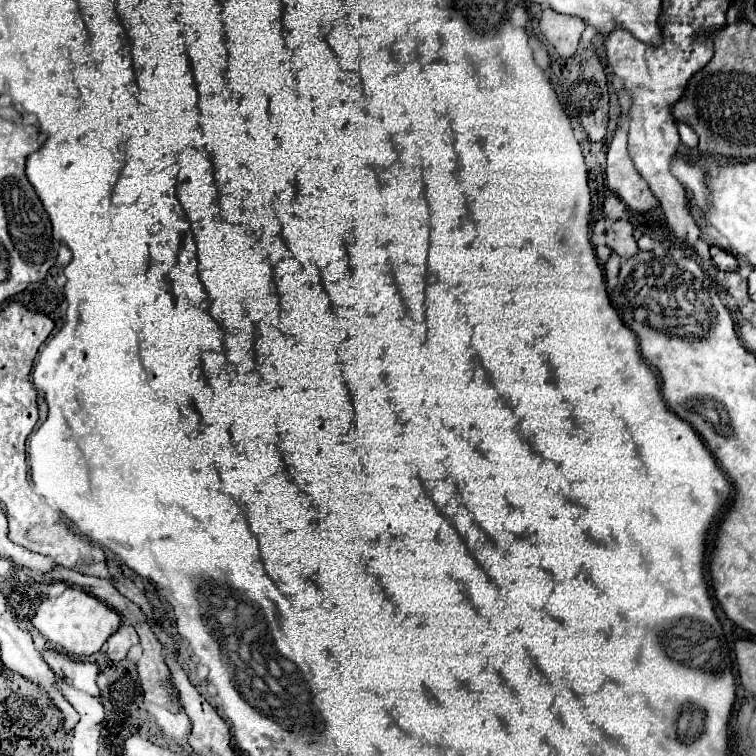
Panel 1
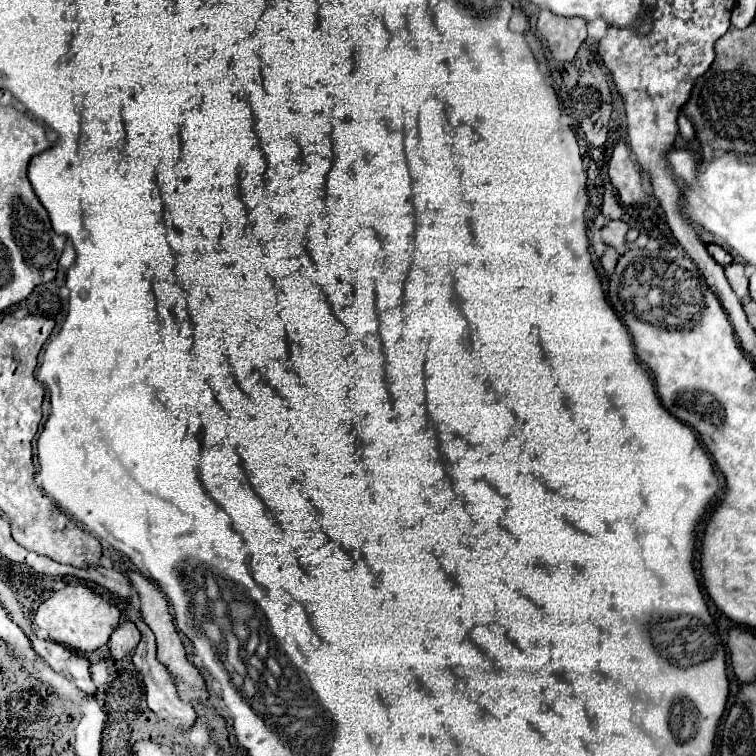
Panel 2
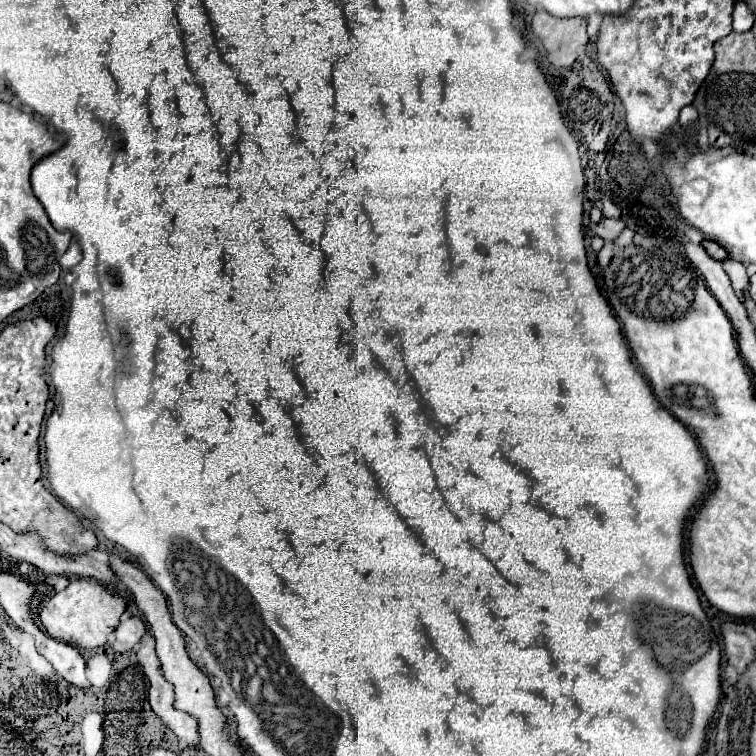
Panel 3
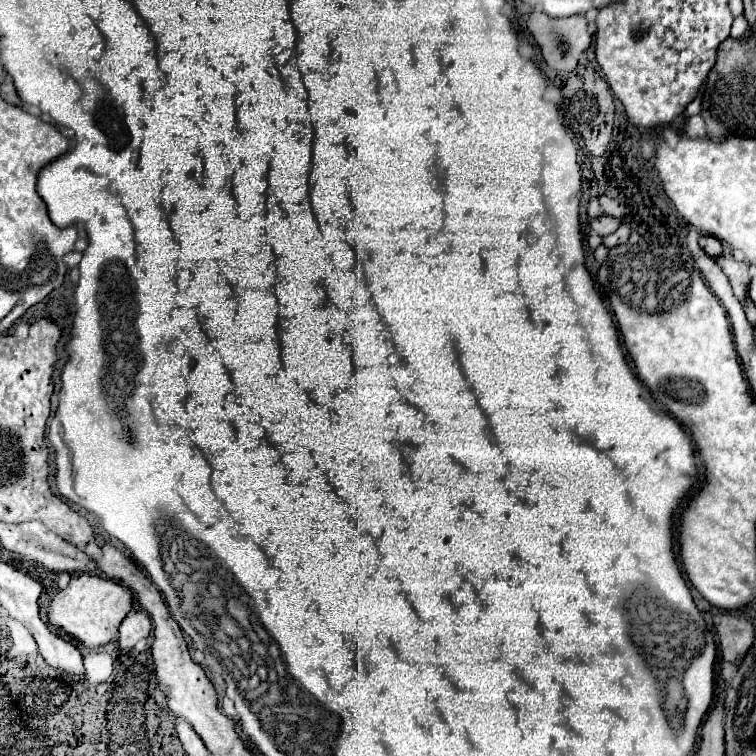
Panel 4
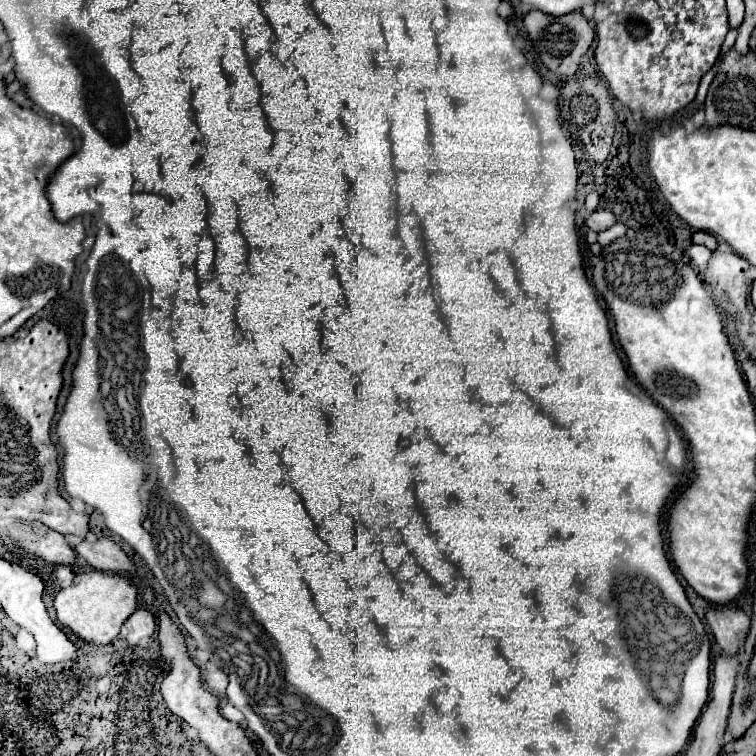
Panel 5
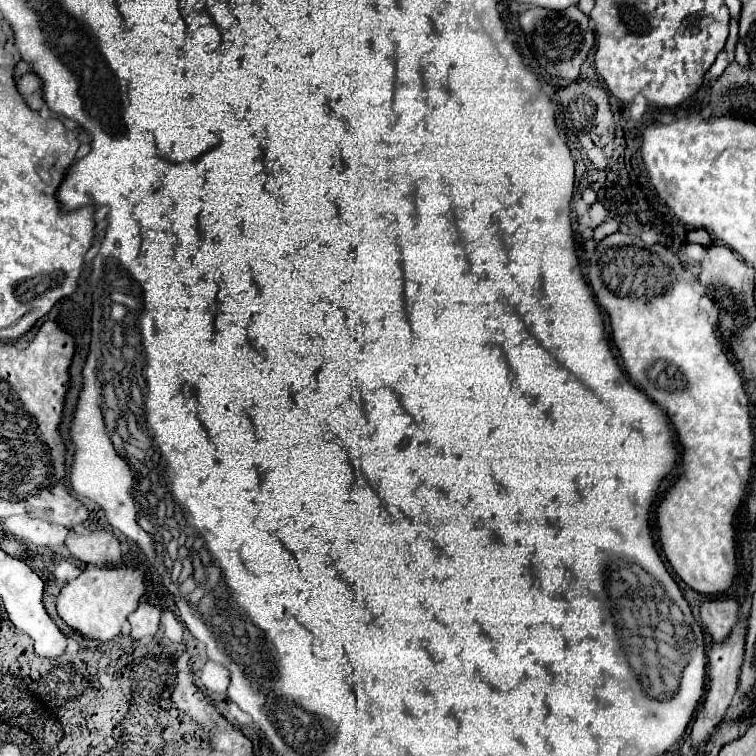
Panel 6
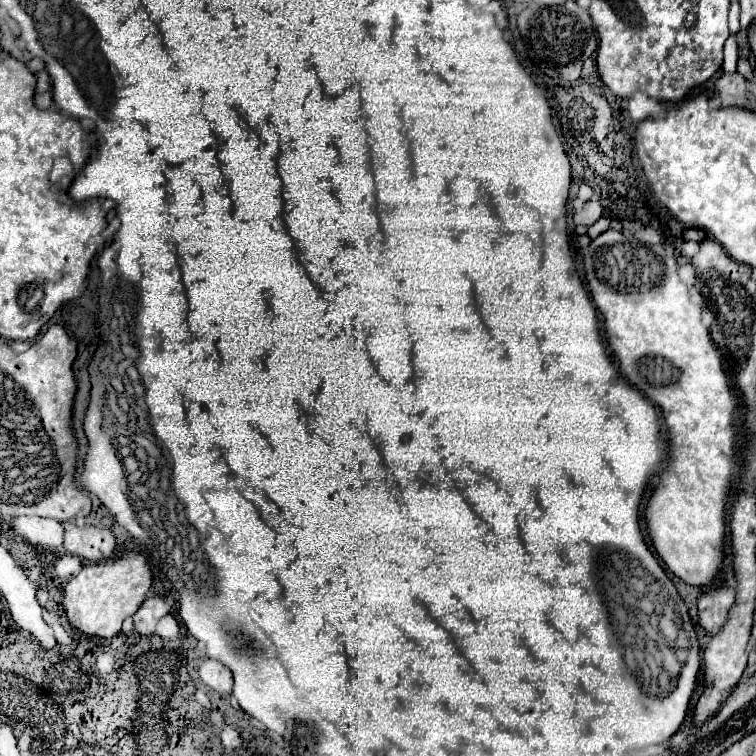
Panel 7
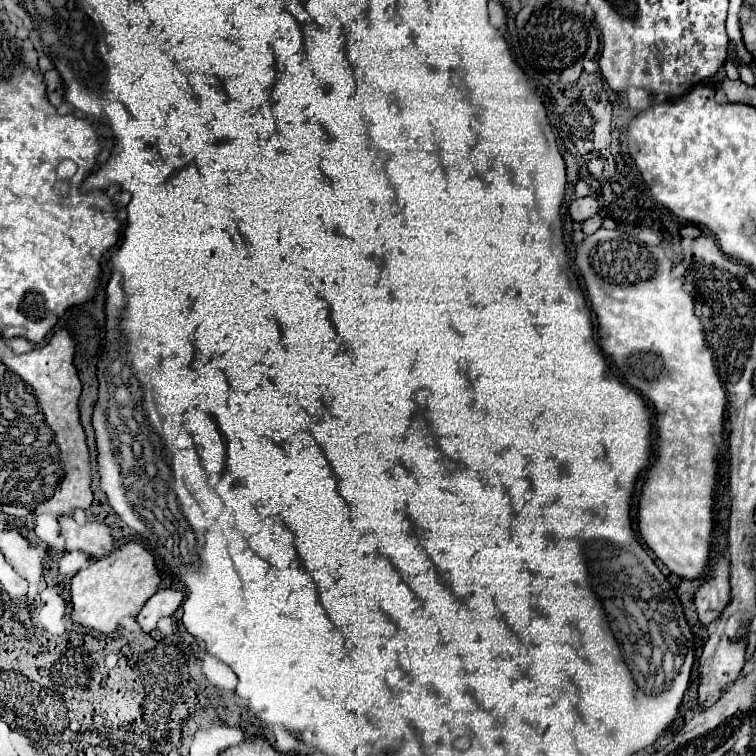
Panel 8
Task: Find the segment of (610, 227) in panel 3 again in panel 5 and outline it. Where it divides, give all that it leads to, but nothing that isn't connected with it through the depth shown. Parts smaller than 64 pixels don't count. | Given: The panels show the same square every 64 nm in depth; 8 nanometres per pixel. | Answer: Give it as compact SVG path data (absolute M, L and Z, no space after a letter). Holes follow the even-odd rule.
M598 206L588 218L586 218L586 226L588 228L592 228L594 232L600 232L600 230L606 230L606 228L610 228L612 224L616 222L616 218L614 218L614 214L608 210L608 208L602 208L602 206Z

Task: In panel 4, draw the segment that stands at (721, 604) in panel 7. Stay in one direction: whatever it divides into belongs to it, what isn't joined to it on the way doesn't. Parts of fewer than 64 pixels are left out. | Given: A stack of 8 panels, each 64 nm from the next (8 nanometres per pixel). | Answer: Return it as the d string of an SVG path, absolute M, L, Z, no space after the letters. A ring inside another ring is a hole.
M720 612L714 616L714 626L720 638L722 658L738 666L744 658L746 648L752 646L752 622L738 612Z

